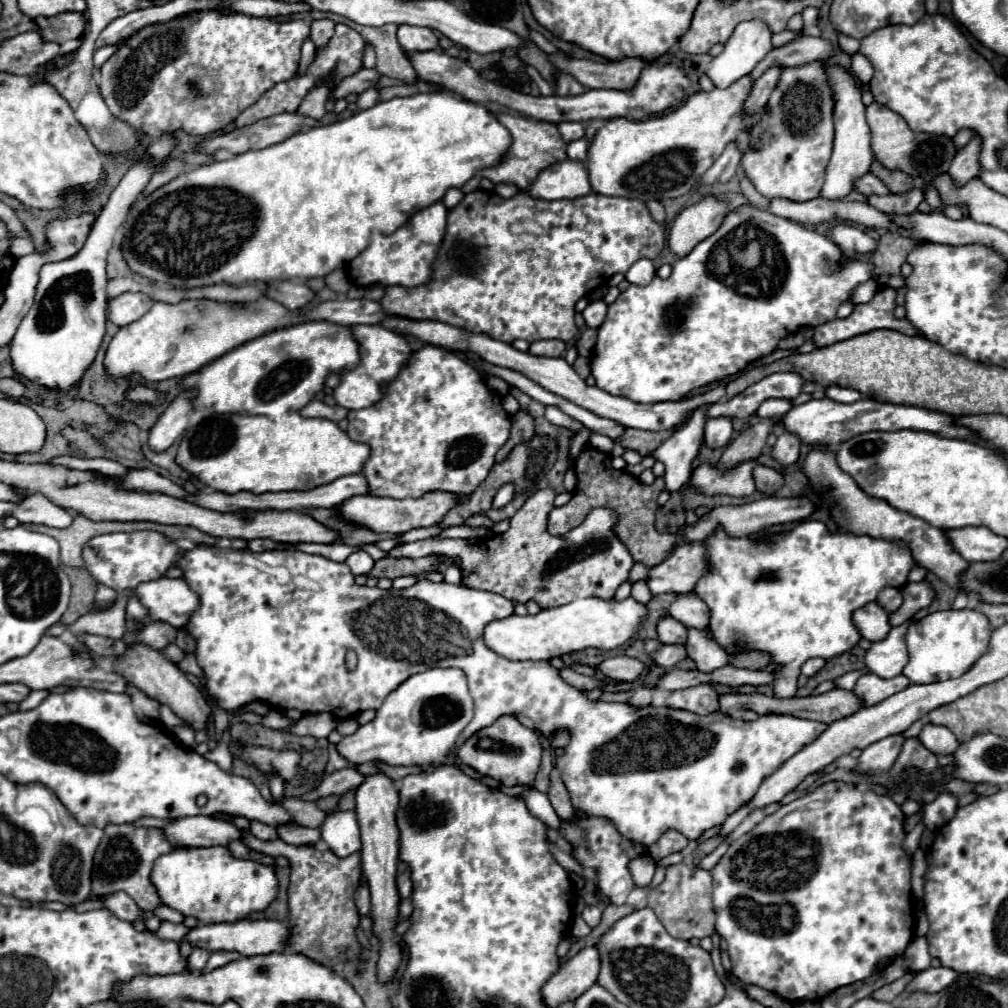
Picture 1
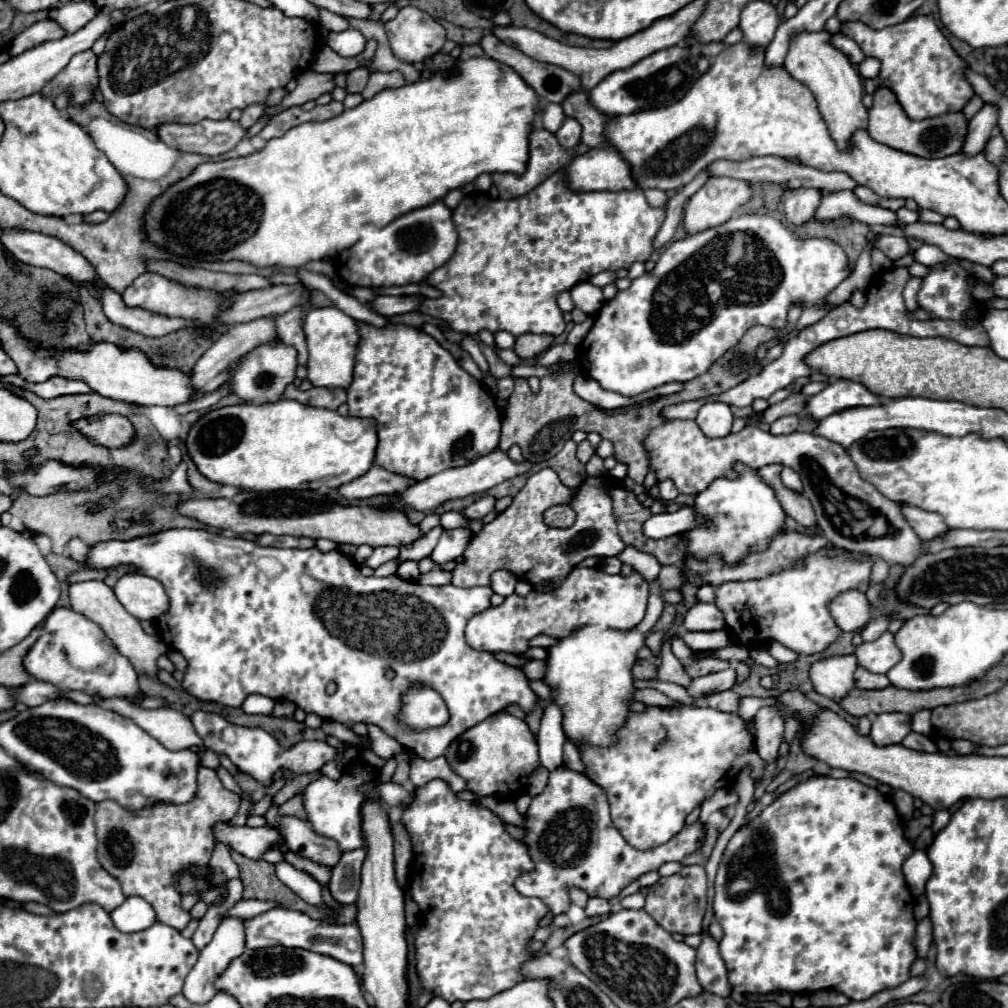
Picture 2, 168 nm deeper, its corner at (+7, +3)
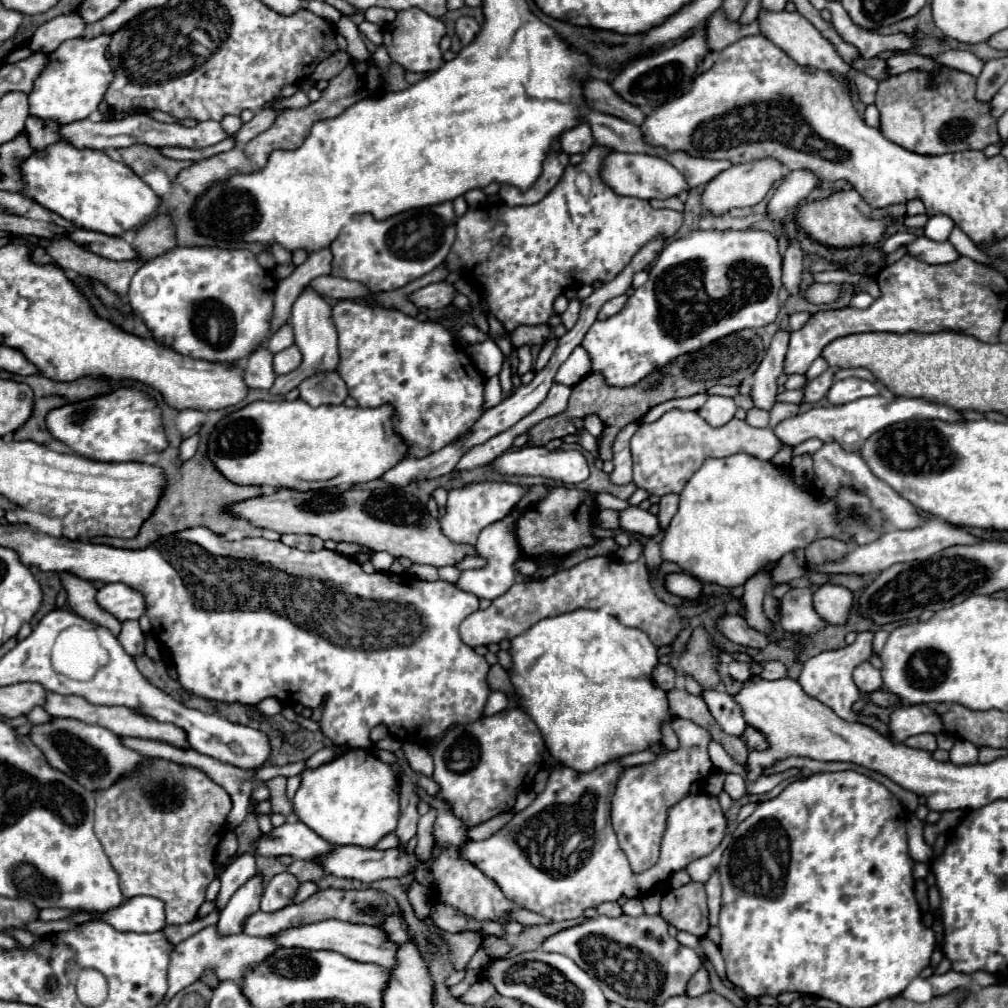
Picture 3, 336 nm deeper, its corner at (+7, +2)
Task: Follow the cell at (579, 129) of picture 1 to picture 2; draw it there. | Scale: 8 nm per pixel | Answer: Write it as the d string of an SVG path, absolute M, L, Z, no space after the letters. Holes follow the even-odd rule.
M567 118L567 120L563 122L563 126L555 132L555 136L557 136L557 140L561 142L561 146L573 148L573 146L577 146L579 140L581 140L581 126L579 126L577 120Z

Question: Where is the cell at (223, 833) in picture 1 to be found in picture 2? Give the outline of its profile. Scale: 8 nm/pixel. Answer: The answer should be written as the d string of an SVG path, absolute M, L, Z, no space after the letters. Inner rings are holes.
M215 822L211 830L217 842L253 860L259 860L263 852L273 848L273 844L281 838L275 826L273 828L267 828L267 826L249 828L249 826L233 826L229 822Z

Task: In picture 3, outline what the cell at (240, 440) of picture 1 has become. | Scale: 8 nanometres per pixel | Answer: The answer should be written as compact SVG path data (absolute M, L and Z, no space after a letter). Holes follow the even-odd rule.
M303 399L295 401L255 401L239 411L221 419L209 437L209 459L233 483L241 485L271 485L299 491L322 490L339 487L346 491L357 483L379 479L385 471L395 467L407 453L407 443L393 427L395 411L391 405L381 407L345 407L345 405L319 405L311 407Z

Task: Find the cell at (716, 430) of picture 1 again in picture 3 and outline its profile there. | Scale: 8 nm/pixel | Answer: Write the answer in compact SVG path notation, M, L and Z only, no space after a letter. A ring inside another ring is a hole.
M713 395L705 401L705 405L699 409L699 415L711 425L711 427L723 427L725 423L729 423L735 417L737 405L733 401L733 397L721 397L721 395Z

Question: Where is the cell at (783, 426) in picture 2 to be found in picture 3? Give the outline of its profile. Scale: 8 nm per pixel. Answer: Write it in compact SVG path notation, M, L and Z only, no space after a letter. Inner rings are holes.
M775 403L773 405L773 409L769 411L769 415L771 415L771 427L773 427L773 423L779 423L781 419L787 419L789 415L797 415L799 413L799 405L795 405L795 403Z

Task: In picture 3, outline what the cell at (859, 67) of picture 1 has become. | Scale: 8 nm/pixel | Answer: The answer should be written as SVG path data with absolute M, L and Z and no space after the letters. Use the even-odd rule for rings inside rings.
M895 55L895 57L891 57L887 61L889 75L899 75L899 73L905 73L905 71L911 71L911 69L933 71L937 67L941 67L941 65L935 63L929 57L923 57L923 55Z

